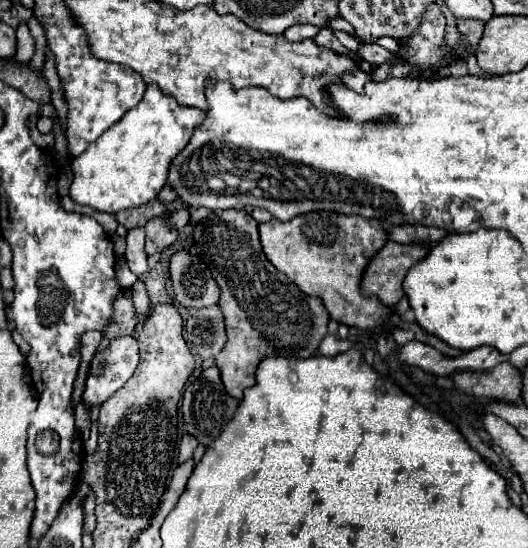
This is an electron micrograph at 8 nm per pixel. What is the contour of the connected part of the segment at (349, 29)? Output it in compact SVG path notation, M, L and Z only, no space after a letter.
M340 17L329 20L327 27L332 31L344 31L355 38L352 25Z

